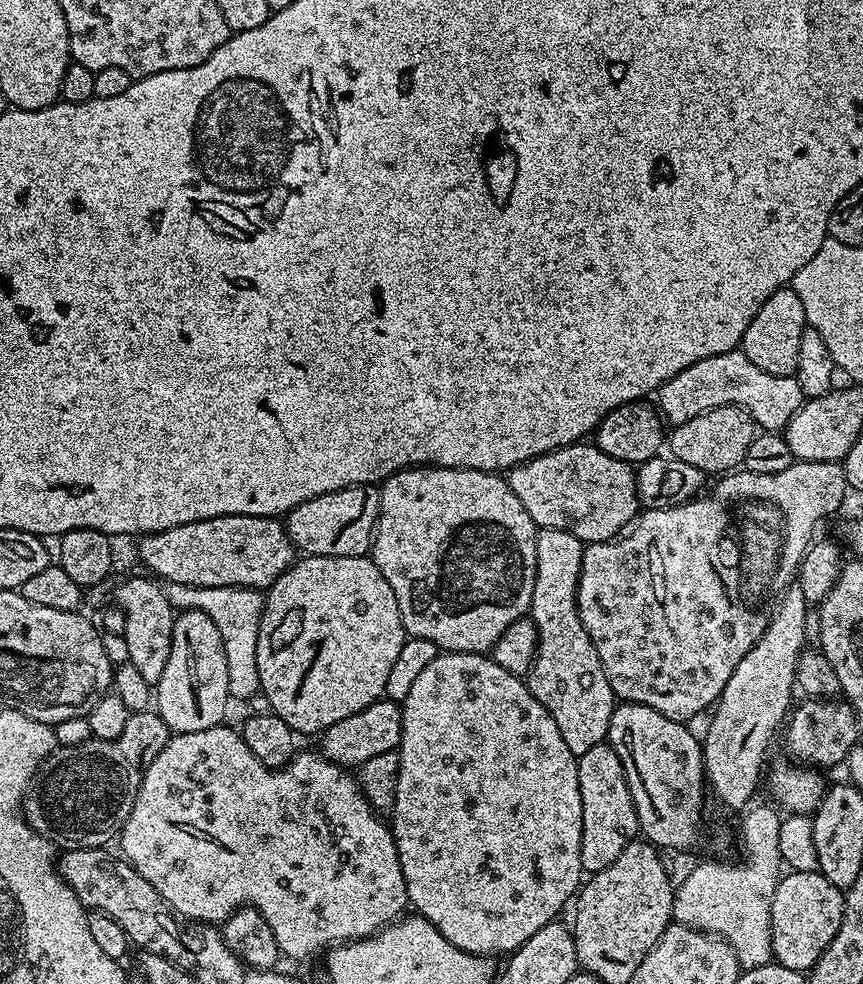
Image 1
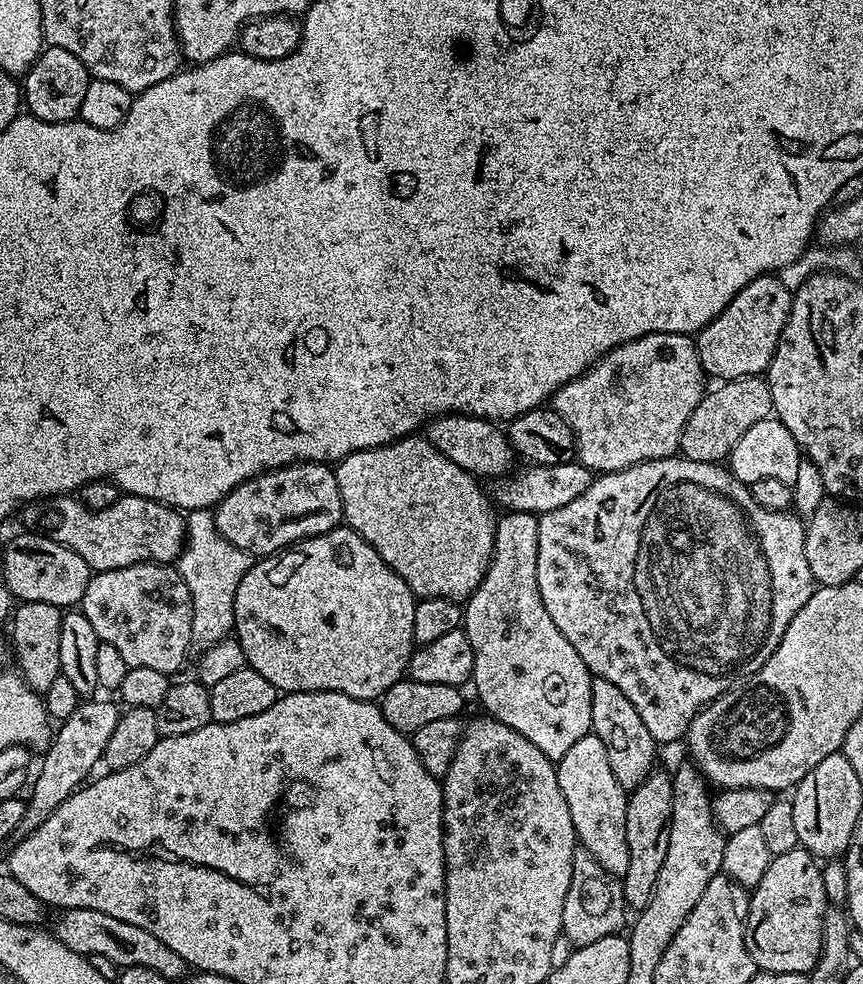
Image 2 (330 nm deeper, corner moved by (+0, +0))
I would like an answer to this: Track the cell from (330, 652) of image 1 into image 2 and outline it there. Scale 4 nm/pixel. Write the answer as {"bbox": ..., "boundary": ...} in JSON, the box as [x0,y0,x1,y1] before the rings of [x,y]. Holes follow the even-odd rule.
{"bbox":[233,526,417,701],"boundary":[[[341,526],[321,536],[311,536],[299,544],[293,544],[279,554],[257,559],[238,584],[234,594],[233,622],[234,639],[242,646],[247,667],[258,670],[266,682],[270,682],[281,693],[290,692],[337,692],[359,700],[379,701],[398,681],[405,679],[408,663],[414,651],[414,610],[417,597],[412,595],[410,586],[393,568],[386,566],[382,558],[359,536],[354,529]]]}

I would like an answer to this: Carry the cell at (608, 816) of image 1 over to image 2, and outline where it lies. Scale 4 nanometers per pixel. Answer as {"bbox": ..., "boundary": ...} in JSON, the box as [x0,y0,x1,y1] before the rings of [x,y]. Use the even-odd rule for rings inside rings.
{"bbox":[555,734,630,878],"boundary":[[[595,734],[578,738],[555,765],[558,786],[570,809],[579,847],[590,853],[602,870],[623,878],[630,867],[630,850],[626,846],[628,792],[614,778],[614,770],[610,770],[610,757],[606,755],[606,746],[602,746],[602,738]]]}

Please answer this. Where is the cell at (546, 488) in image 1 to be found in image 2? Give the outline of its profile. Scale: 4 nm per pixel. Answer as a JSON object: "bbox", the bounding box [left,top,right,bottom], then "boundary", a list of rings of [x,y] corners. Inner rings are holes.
{"bbox":[426,412,514,478],"boundary":[[[450,412],[447,416],[438,416],[428,421],[426,438],[450,462],[462,466],[462,470],[477,477],[492,476],[498,478],[513,471],[514,453],[508,441],[508,433],[499,423],[483,420],[480,416],[464,416],[460,412]]]}

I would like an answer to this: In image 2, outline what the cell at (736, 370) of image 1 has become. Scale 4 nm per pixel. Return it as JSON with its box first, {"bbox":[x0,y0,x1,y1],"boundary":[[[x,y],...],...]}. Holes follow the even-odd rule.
{"bbox":[550,332,706,473],"boundary":[[[655,332],[642,338],[634,338],[612,348],[570,382],[553,392],[550,407],[566,422],[572,431],[574,456],[579,463],[591,468],[593,473],[617,472],[648,460],[664,460],[675,456],[680,450],[682,430],[694,414],[694,406],[705,394],[706,373],[698,358],[696,341],[691,335],[673,332]]]}

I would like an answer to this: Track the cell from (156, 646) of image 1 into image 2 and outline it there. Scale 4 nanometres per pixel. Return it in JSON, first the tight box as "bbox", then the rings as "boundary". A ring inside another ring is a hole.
{"bbox":[79,564,194,674],"boundary":[[[135,564],[89,575],[86,594],[80,599],[79,607],[86,618],[90,618],[90,626],[94,626],[94,634],[100,642],[114,646],[129,668],[147,666],[175,674],[192,648],[194,604],[191,602],[191,591],[172,564]]]}

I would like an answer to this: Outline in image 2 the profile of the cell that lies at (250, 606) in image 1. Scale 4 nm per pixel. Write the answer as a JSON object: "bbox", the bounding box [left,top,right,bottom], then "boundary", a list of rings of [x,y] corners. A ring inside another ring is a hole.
{"bbox":[176,508,253,651],"boundary":[[[195,508],[187,513],[185,545],[176,561],[176,569],[191,591],[194,604],[191,644],[195,651],[209,649],[233,631],[234,594],[253,563],[248,552],[238,549],[217,530],[215,513],[211,509]]]}

